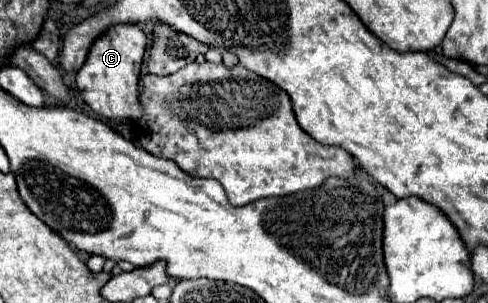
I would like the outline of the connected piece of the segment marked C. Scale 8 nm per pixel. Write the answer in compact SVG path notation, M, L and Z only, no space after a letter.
M116 24L106 30L90 48L84 66L76 74L76 86L82 100L106 120L130 124L142 116L140 104L140 68L146 54L146 34L138 26Z

